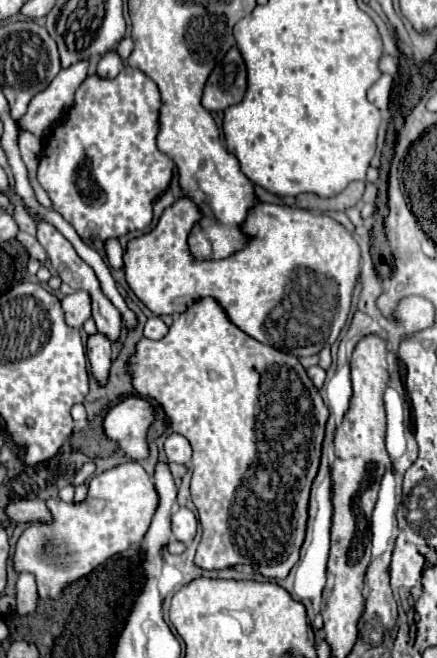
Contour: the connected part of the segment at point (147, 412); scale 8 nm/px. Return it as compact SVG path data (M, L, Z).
M130 395L108 411L104 431L112 441L118 441L120 451L128 459L144 459L148 455L146 431L152 421L154 411L150 401Z

